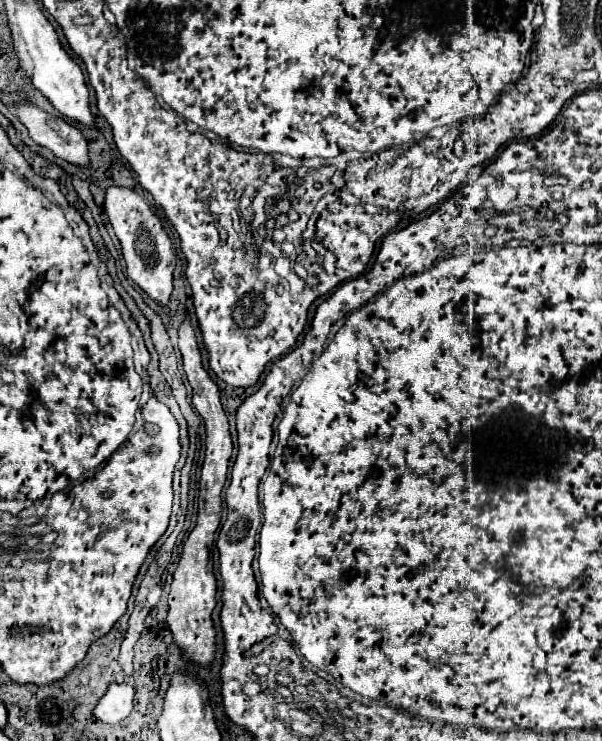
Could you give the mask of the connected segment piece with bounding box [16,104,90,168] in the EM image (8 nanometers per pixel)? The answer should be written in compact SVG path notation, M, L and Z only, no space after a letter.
M34 104L18 106L16 116L28 128L30 138L38 146L48 148L56 158L62 158L74 166L80 168L90 166L88 142L78 128L64 122L62 118L52 118Z

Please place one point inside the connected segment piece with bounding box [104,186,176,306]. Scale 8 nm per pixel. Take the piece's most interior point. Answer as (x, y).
(150, 260)

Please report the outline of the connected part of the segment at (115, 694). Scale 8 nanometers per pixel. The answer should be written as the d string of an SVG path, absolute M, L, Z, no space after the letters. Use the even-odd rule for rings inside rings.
M112 684L94 708L94 716L106 724L120 724L134 706L134 688L128 684Z

